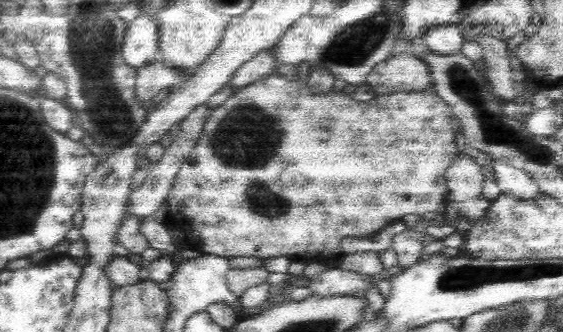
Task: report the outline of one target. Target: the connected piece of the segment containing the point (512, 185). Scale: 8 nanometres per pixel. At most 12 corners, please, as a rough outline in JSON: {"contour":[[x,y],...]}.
{"contour":[[499,159],[491,165],[502,193],[532,201],[543,193],[533,177]]}

